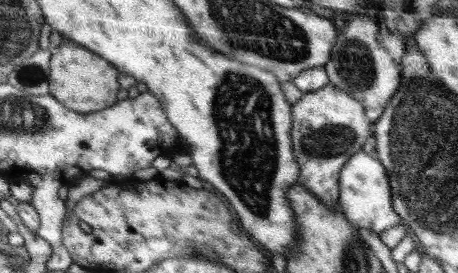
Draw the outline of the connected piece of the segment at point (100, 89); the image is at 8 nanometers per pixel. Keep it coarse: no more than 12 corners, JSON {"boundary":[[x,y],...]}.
{"boundary":[[76,42],[53,47],[52,95],[78,113],[119,102],[120,69]]}

